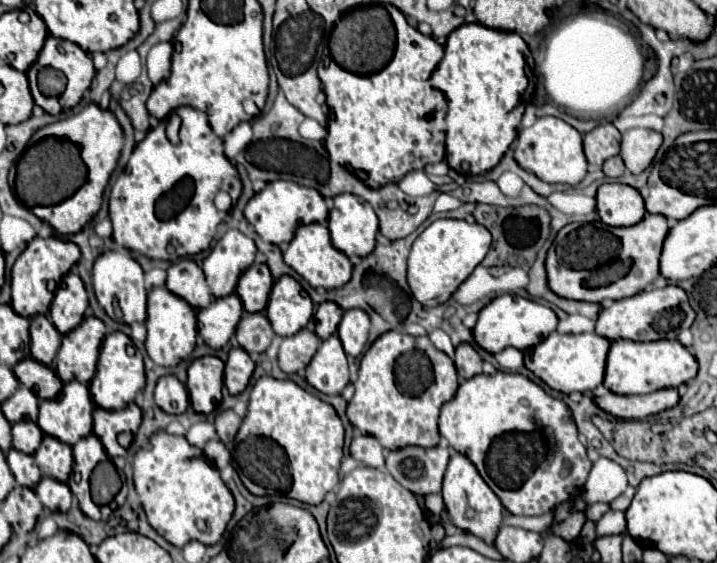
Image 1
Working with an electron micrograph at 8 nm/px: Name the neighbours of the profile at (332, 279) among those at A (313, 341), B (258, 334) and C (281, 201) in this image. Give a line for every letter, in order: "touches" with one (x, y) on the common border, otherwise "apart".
A: apart
B: apart
C: touches (302, 225)

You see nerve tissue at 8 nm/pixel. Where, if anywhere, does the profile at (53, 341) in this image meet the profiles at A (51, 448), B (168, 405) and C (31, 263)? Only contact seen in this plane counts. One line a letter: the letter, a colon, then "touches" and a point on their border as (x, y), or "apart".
A: apart
B: apart
C: touches (37, 315)

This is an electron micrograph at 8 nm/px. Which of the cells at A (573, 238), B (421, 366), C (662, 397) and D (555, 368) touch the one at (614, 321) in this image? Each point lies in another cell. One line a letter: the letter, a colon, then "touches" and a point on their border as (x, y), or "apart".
A: touches (621, 298)
B: apart
C: apart
D: touches (602, 336)

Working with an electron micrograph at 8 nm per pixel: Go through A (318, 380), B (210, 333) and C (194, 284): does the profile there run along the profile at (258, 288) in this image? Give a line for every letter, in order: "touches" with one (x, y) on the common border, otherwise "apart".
A: apart
B: touches (241, 301)
C: apart

